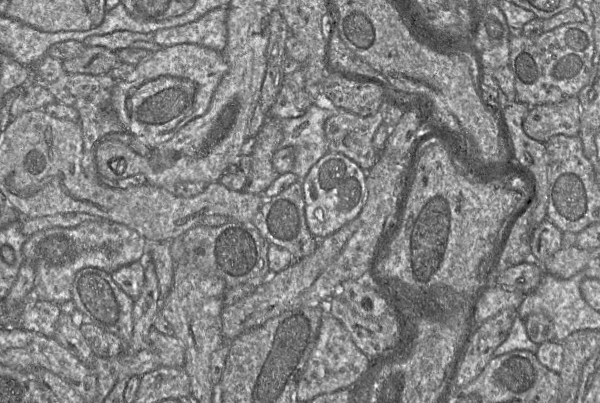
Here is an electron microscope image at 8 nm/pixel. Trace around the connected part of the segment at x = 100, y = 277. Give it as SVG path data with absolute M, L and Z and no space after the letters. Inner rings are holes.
M95 267L83 268L75 275L71 294L77 311L82 314L85 321L118 336L122 341L123 352L125 352L132 339L134 299L115 283L111 274Z

